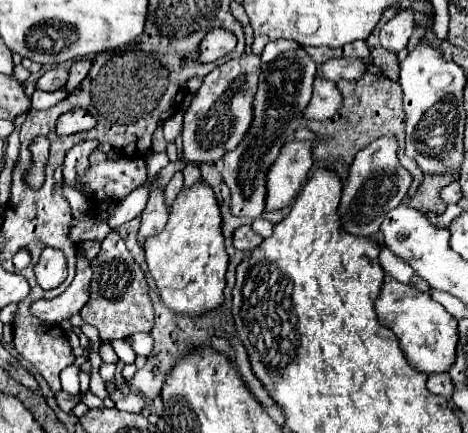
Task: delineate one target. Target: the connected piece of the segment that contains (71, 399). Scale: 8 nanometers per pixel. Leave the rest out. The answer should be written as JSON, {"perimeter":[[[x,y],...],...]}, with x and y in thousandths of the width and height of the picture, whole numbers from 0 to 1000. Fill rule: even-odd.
{"perimeter":[[[135,901],[120,908],[118,917],[120,931],[128,935],[128,945],[132,945],[132,949],[154,949],[154,945],[158,945],[158,935],[171,928],[169,912],[154,915]]]}

